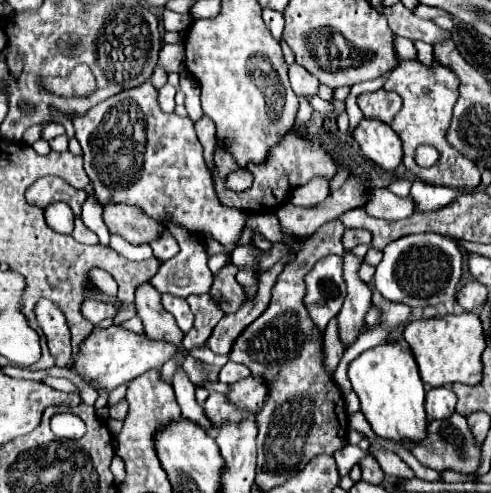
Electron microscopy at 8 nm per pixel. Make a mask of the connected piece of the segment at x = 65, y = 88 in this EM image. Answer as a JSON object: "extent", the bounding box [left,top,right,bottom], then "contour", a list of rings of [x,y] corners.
{"extent":[40,63,96,97],"contour":[[[82,63],[76,65],[76,69],[64,77],[64,79],[40,79],[40,87],[48,93],[54,93],[58,97],[88,97],[96,91],[96,81],[92,71]]]}

